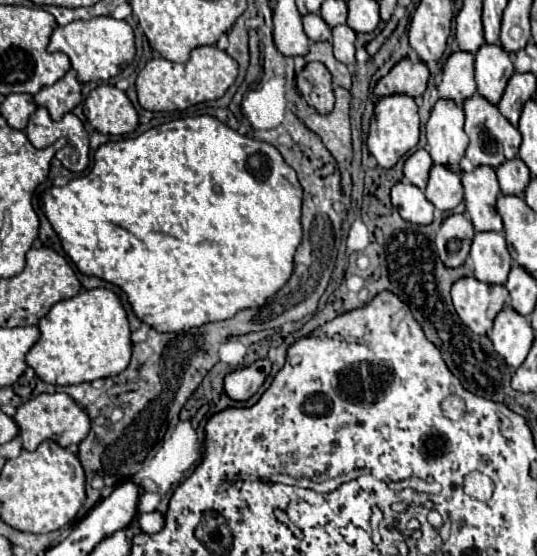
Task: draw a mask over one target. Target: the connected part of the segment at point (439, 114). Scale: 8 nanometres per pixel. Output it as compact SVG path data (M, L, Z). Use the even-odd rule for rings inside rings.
M438 99L426 123L426 139L434 163L450 165L458 173L462 171L458 161L468 147L468 137L462 125L464 111L454 99Z

